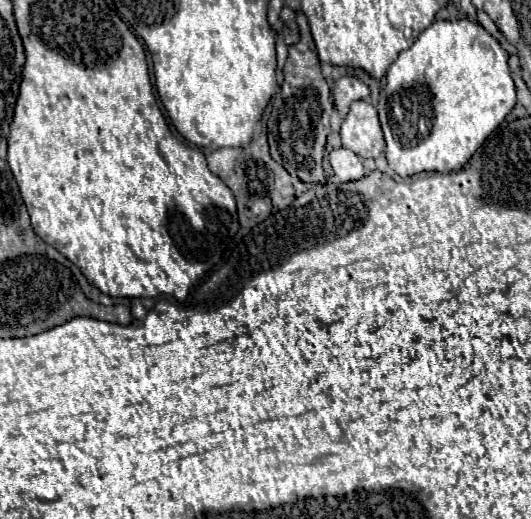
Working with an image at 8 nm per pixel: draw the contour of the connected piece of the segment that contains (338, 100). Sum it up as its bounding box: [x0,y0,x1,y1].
[334,77,370,119]

